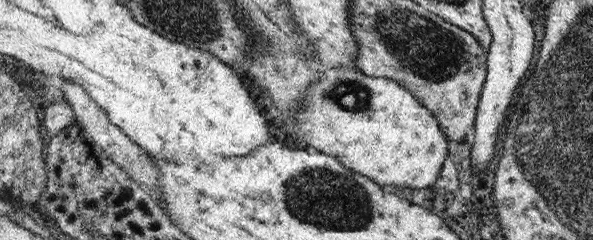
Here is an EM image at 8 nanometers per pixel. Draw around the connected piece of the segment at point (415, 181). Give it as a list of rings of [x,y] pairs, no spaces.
[[[331,67],[323,68],[323,72],[320,70],[320,77],[311,82],[306,90],[310,93],[294,117],[292,137],[297,137],[321,153],[338,158],[347,169],[366,174],[378,183],[425,189],[439,179],[447,157],[448,137],[434,113],[406,87],[390,78],[370,77],[357,69]]]

